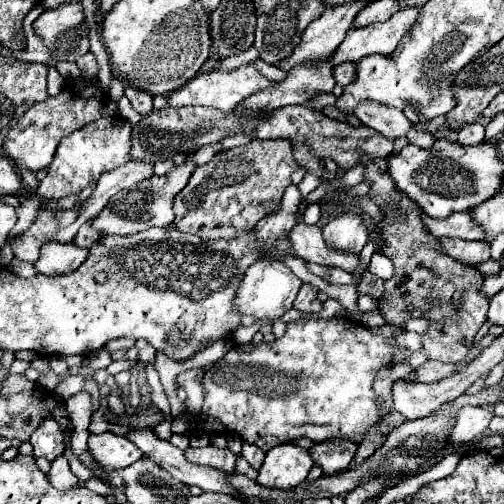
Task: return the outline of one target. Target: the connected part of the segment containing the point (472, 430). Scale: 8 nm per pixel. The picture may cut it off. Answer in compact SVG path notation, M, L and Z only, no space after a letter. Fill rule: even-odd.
M464 405L458 413L458 421L452 429L452 443L470 443L474 439L482 439L488 433L488 423L494 417L490 407L472 407Z

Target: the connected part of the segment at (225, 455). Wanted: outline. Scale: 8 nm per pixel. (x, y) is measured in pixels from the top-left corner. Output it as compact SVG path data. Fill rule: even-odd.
M208 445L202 449L186 449L186 459L198 465L210 465L214 469L232 473L236 467L236 455L230 449L220 449L216 445Z

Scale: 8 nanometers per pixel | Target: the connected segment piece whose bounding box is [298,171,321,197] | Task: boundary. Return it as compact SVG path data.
M307 171L303 180L299 183L298 189L303 197L306 197L309 193L314 191L319 184L321 179L314 173Z

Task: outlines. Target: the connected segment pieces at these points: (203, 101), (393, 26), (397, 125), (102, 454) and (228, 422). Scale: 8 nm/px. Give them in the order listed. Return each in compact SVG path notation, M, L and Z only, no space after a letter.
M244 63L234 71L224 71L224 69L214 69L208 73L200 73L198 77L194 77L192 81L188 81L184 87L180 87L178 91L172 91L168 95L168 105L172 107L182 107L182 105L206 105L206 107L214 107L220 111L230 111L234 109L240 101L248 99L250 95L254 95L256 91L264 91L264 89L272 89L276 83L270 81L268 77L264 77L256 65Z
M408 7L394 13L384 23L372 23L368 27L350 29L346 39L338 45L338 49L330 57L330 63L334 65L340 65L344 61L358 63L360 59L376 53L382 53L388 57L396 49L398 41L414 25L418 11L420 11L418 7Z
M370 99L360 103L360 107L354 111L354 115L366 125L376 129L378 133L382 133L388 139L400 139L404 137L412 125L406 119L406 115L402 113L402 109L394 109L382 103L372 103Z
M110 431L102 435L90 435L88 451L104 471L124 469L142 457L142 451L134 443Z
M314 319L314 321L294 321L286 325L286 333L274 343L260 345L238 345L230 349L224 359L212 365L204 379L204 405L202 411L216 417L226 429L240 435L246 443L270 451L276 445L294 441L298 437L308 437L314 443L344 437L354 443L362 443L366 431L380 421L380 399L374 393L374 379L380 369L404 363L410 357L408 349L392 345L392 339L382 335L372 335L372 331L350 319Z

